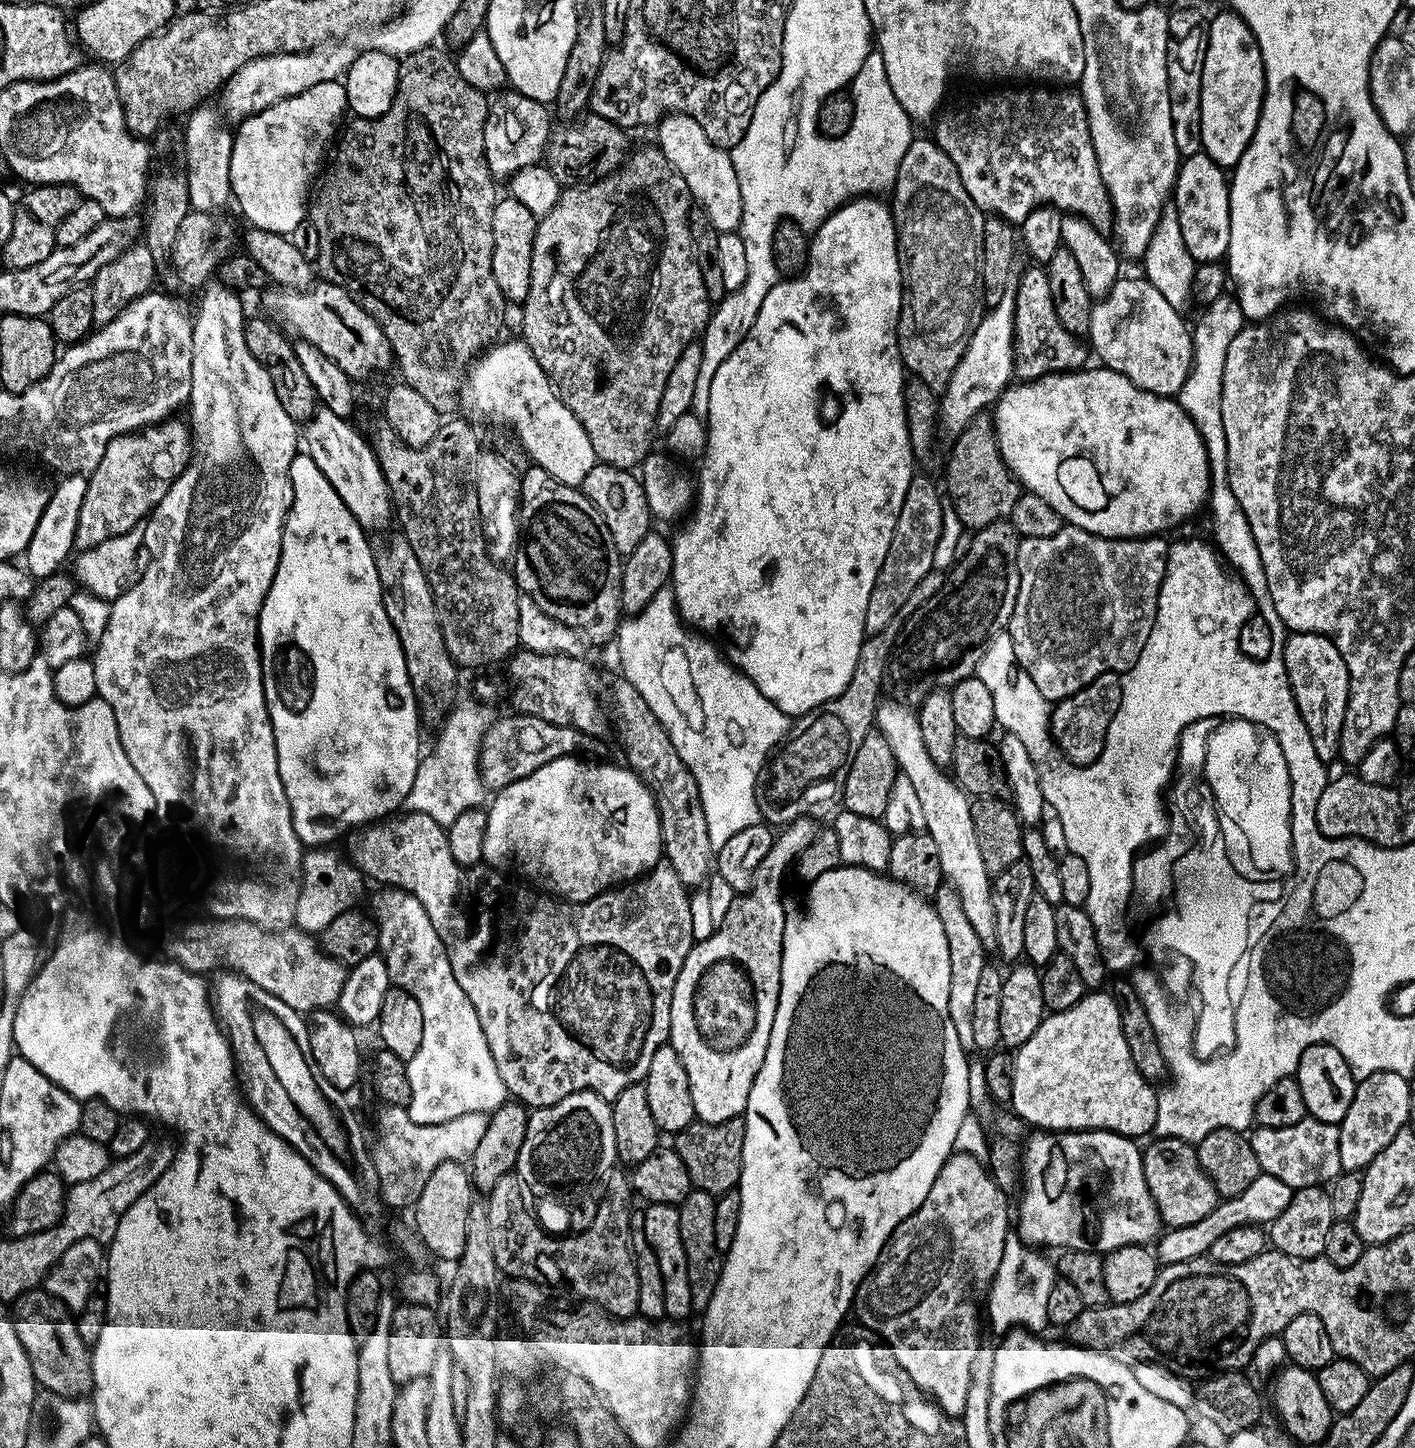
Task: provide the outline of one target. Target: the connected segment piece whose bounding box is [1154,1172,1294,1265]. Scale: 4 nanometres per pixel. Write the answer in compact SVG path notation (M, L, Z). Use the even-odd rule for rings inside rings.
M1261 1172L1258 1178L1254 1178L1254 1182L1250 1182L1250 1186L1246 1186L1246 1190L1242 1190L1240 1196L1221 1199L1216 1209L1206 1214L1206 1218L1202 1218L1202 1222L1194 1222L1190 1226L1181 1228L1168 1228L1155 1241L1154 1251L1157 1261L1165 1265L1195 1260L1207 1254L1210 1246L1214 1246L1214 1242L1221 1238L1222 1234L1234 1230L1235 1227L1271 1225L1272 1221L1278 1218L1278 1214L1282 1214L1282 1210L1290 1206L1293 1191L1294 1189L1290 1186L1286 1186L1286 1182L1281 1182L1278 1178Z

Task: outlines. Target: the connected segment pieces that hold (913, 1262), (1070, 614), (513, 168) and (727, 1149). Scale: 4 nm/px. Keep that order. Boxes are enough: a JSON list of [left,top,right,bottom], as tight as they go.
[[854,1151,1010,1417],[1006,526,1169,702],[484,90,554,178],[674,1118,745,1197]]

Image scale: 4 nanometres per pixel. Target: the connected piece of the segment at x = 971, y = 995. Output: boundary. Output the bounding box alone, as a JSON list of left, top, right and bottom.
[934,886,986,1046]

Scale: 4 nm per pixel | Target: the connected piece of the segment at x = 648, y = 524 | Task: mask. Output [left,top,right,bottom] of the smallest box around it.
[582,462,654,557]

